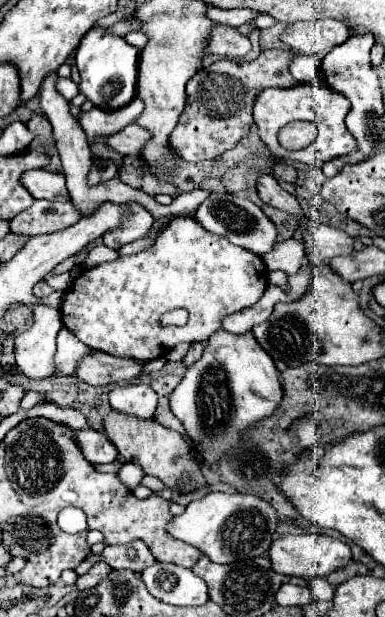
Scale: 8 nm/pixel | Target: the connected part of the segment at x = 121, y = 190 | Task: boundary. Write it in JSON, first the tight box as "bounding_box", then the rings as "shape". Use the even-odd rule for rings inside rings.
{"bounding_box":[39,73,209,219],"shape":[[[51,73],[45,77],[45,81],[41,83],[41,89],[39,89],[39,103],[41,103],[41,109],[45,113],[45,117],[49,119],[49,123],[53,125],[53,145],[61,157],[61,165],[63,165],[63,173],[67,177],[67,189],[69,189],[69,195],[73,195],[73,201],[75,205],[79,205],[79,209],[83,209],[83,215],[87,213],[93,213],[103,201],[115,201],[115,203],[127,203],[127,201],[137,201],[139,205],[145,205],[145,209],[149,213],[153,213],[155,219],[165,219],[165,217],[171,217],[171,215],[181,215],[181,213],[195,213],[197,205],[209,195],[209,191],[203,191],[203,189],[195,189],[195,191],[189,191],[189,193],[183,193],[179,195],[171,205],[159,205],[151,195],[139,191],[139,189],[133,189],[129,185],[125,185],[123,181],[120,181],[118,175],[110,179],[109,183],[99,183],[95,187],[89,187],[87,185],[87,173],[91,169],[91,149],[89,149],[89,143],[87,143],[87,135],[85,131],[81,129],[79,121],[71,115],[69,111],[69,101],[59,95],[57,87],[57,73]]]}

